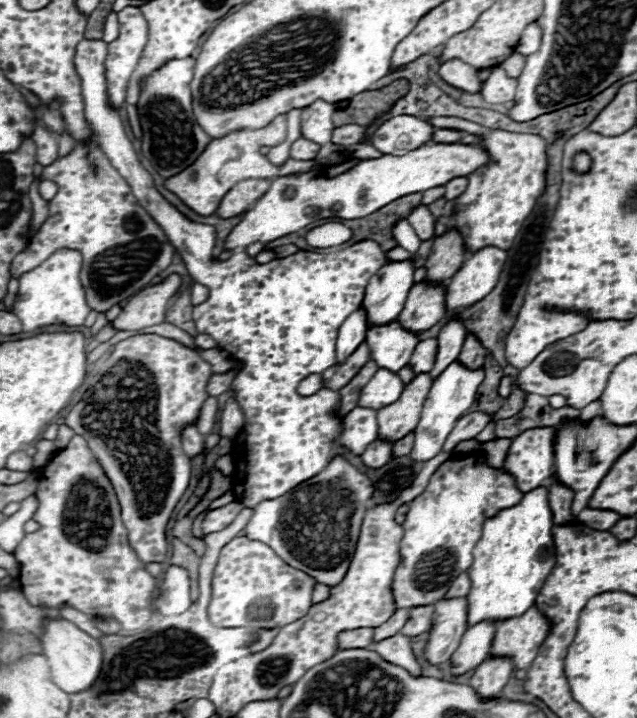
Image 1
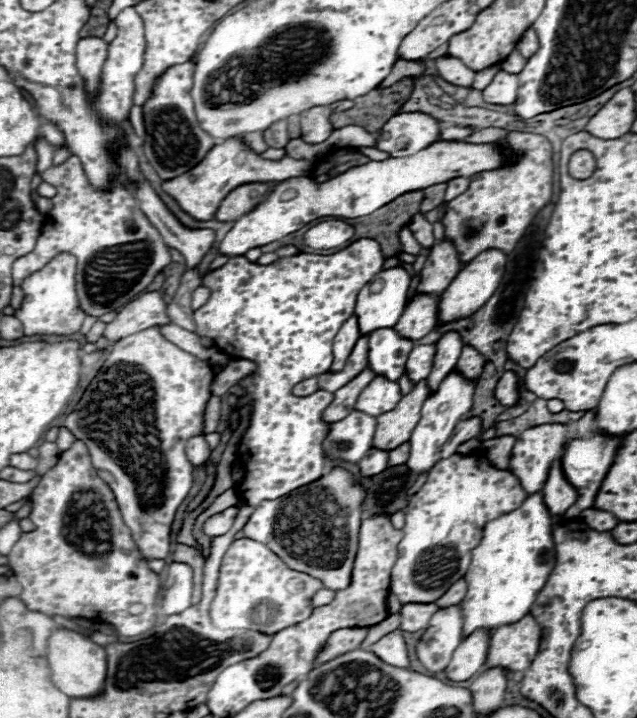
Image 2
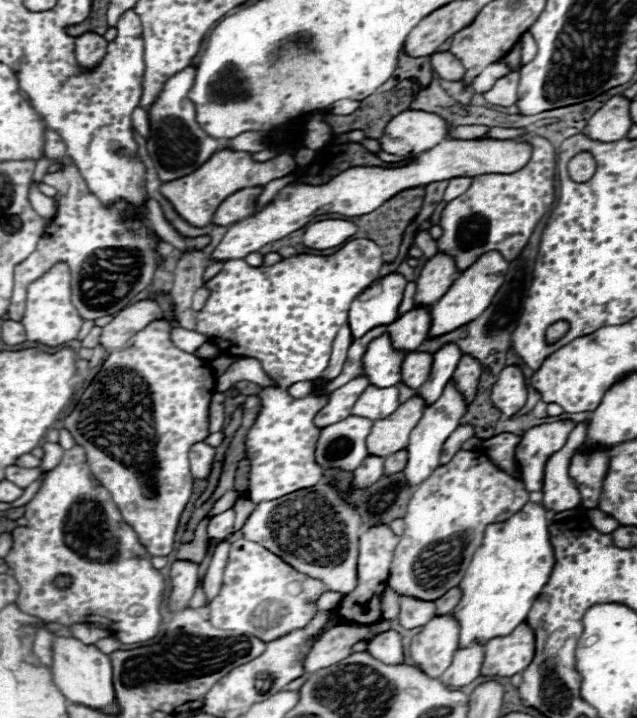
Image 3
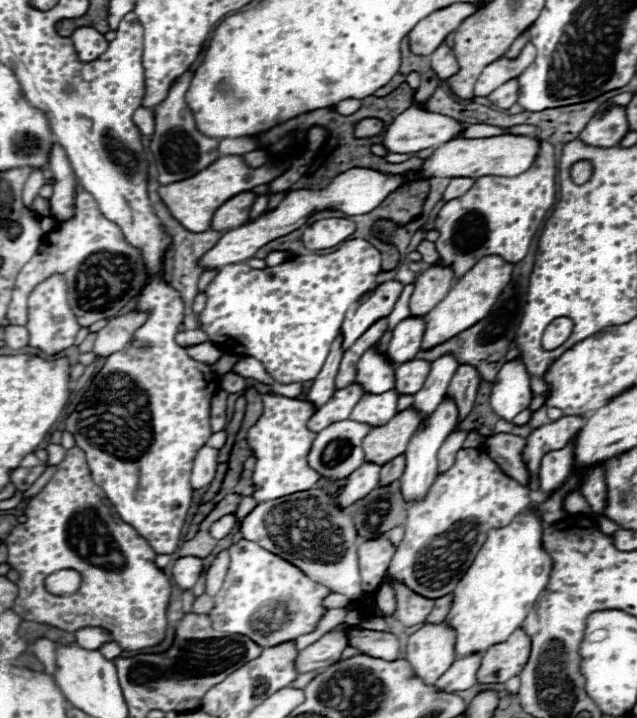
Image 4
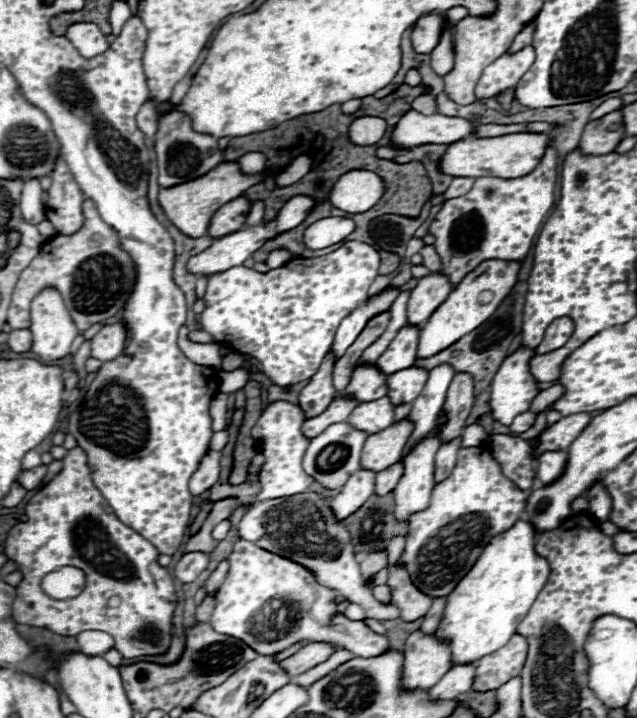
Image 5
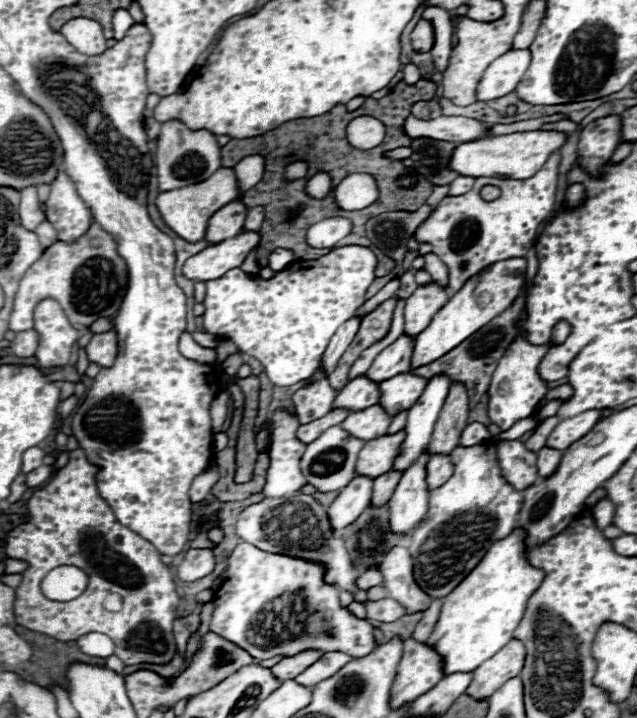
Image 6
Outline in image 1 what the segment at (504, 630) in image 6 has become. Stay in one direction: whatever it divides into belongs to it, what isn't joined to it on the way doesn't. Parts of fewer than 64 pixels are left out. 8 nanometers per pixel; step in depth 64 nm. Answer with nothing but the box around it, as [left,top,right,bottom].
[468,486,556,626]

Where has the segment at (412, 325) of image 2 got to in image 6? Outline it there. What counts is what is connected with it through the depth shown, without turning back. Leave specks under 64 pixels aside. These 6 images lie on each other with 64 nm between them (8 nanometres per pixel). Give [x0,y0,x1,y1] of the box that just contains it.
[366,336,414,382]

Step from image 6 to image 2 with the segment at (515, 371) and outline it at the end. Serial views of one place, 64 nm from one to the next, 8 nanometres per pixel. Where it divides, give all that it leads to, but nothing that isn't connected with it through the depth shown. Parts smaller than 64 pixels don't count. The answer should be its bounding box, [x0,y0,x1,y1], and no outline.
[494,370,520,408]

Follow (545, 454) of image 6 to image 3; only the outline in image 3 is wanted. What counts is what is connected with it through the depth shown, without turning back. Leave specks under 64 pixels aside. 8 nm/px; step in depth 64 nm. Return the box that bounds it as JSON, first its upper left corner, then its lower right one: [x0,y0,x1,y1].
[542,422,586,512]

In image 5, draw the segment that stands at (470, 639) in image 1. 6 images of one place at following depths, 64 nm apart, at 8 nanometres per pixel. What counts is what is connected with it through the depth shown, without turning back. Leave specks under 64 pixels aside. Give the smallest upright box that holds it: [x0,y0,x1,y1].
[428,664,476,702]

